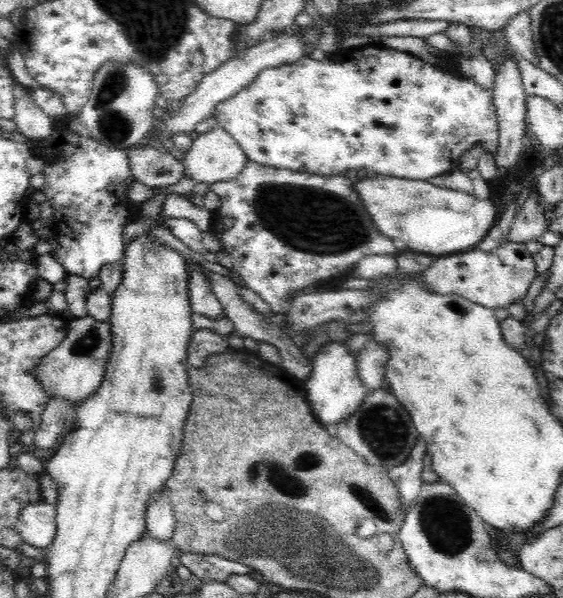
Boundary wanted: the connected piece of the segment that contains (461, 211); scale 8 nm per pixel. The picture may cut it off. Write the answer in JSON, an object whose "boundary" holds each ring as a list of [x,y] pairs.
{"boundary":[[[374,175],[376,179],[364,179],[352,185],[358,192],[360,200],[379,232],[391,240],[404,242],[413,252],[427,255],[450,255],[475,249],[490,229],[495,225],[499,216],[497,204],[491,199],[478,199],[473,194],[446,189],[428,183],[427,180],[409,180],[399,177]]]}

